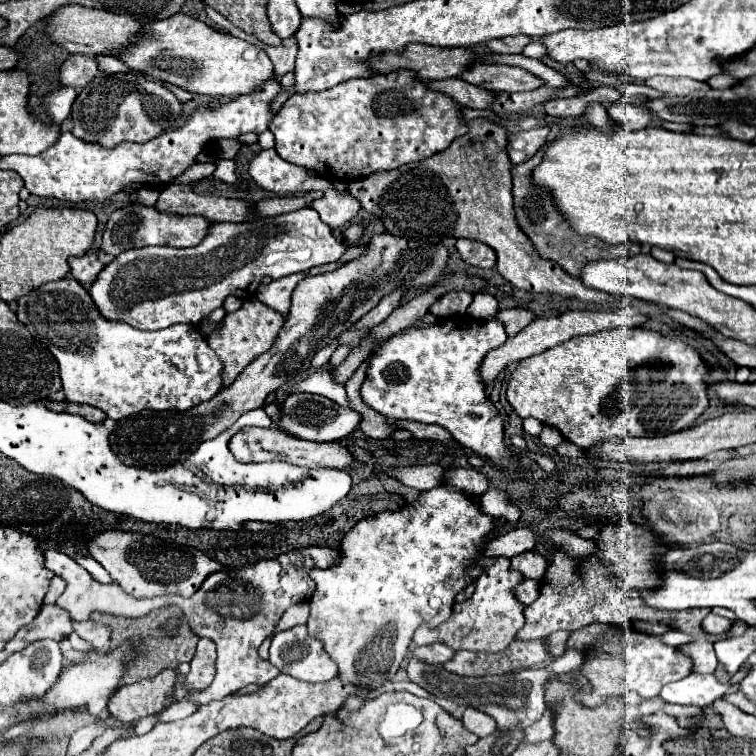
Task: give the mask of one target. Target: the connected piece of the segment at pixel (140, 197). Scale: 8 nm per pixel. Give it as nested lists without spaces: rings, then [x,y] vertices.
[[[144,186],[136,192],[137,202],[141,205],[151,207],[158,200],[160,191],[153,187]]]

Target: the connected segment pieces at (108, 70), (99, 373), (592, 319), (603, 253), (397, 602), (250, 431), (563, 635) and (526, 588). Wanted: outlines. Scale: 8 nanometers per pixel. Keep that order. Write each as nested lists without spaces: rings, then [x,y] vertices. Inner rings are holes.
[[[111,55],[96,56],[100,72],[104,74],[117,74],[133,72],[127,65]]]
[[[72,277],[46,283],[40,289],[18,299],[18,319],[28,327],[34,339],[42,341],[60,365],[62,389],[68,401],[98,407],[108,419],[122,419],[144,409],[190,409],[212,399],[222,389],[220,373],[224,369],[218,355],[206,343],[206,337],[194,325],[172,325],[160,331],[140,331],[122,321],[106,321],[94,305],[90,293]]]
[[[622,303],[620,307],[614,307],[614,309],[602,309],[602,311],[582,309],[582,311],[566,311],[566,313],[556,315],[556,317],[534,319],[516,337],[510,337],[506,341],[506,345],[502,345],[498,349],[492,349],[492,353],[486,353],[486,357],[482,361],[482,369],[480,369],[482,383],[484,385],[492,383],[498,377],[498,373],[504,371],[510,363],[522,361],[522,359],[532,357],[532,355],[538,355],[538,353],[542,353],[542,351],[546,351],[546,349],[550,349],[558,343],[568,341],[570,337],[586,335],[586,333],[598,333],[598,331],[604,331],[604,329],[614,329],[614,327],[642,327],[646,321],[650,321],[650,317],[644,315],[644,313],[634,311],[634,307],[628,305],[628,303]]]
[[[542,145],[538,149],[538,153],[534,157],[530,157],[528,161],[512,165],[512,171],[510,171],[512,173],[512,195],[514,195],[516,221],[518,221],[520,229],[532,241],[536,253],[544,259],[550,259],[550,261],[558,263],[572,277],[580,277],[582,265],[586,265],[590,261],[622,257],[626,253],[624,247],[606,245],[604,241],[598,241],[594,237],[582,237],[580,233],[574,233],[574,229],[570,229],[570,223],[562,217],[562,213],[558,213],[558,207],[554,205],[554,199],[550,197],[550,191],[532,181],[532,171],[540,165],[540,161],[544,157],[544,151],[546,151],[546,145]]]
[[[440,485],[428,491],[422,491],[418,495],[418,499],[398,511],[382,511],[376,513],[372,517],[366,517],[362,521],[358,521],[342,539],[340,543],[340,563],[332,565],[330,569],[312,569],[310,577],[316,581],[316,591],[312,595],[312,599],[308,601],[310,605],[310,617],[308,617],[308,631],[312,637],[318,637],[324,643],[324,651],[338,663],[338,677],[342,681],[354,683],[354,685],[382,685],[384,681],[394,679],[398,667],[402,665],[404,657],[408,655],[408,647],[412,643],[412,635],[418,629],[420,623],[428,623],[430,627],[440,625],[442,621],[446,621],[452,615],[452,605],[454,605],[454,597],[472,581],[476,581],[478,575],[482,575],[482,569],[478,567],[478,559],[482,557],[482,549],[486,547],[486,539],[488,535],[496,529],[496,519],[486,515],[482,511],[482,507],[478,503],[474,503],[474,497],[470,497],[468,493],[460,491],[458,487],[452,485]]]
[[[246,427],[240,429],[228,443],[232,455],[242,463],[262,463],[262,461],[288,461],[300,467],[332,467],[332,469],[346,469],[352,463],[352,455],[340,443],[314,443],[304,441],[294,435],[282,433],[276,427],[260,429],[260,427]]]
[[[554,631],[548,637],[544,637],[542,641],[548,645],[550,655],[552,657],[560,657],[566,651],[566,641],[570,637],[570,631]]]
[[[524,579],[522,585],[518,585],[518,589],[514,589],[514,593],[518,595],[518,599],[520,599],[524,605],[530,605],[530,603],[536,601],[538,589],[540,589],[540,583],[530,581],[530,579]]]

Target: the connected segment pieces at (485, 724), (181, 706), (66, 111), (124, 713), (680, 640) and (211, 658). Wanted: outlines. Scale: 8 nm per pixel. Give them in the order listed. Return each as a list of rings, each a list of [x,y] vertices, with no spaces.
[[[468,707],[464,711],[464,715],[462,715],[462,721],[464,721],[466,729],[472,731],[472,733],[476,733],[478,737],[490,735],[490,733],[496,731],[496,721],[490,715],[486,715],[486,713],[478,711],[478,709],[470,709]]]
[[[178,701],[174,703],[170,709],[162,711],[160,713],[160,721],[174,721],[174,719],[182,719],[182,717],[188,717],[190,713],[194,713],[200,705],[198,703],[192,703],[192,701]]]
[[[60,87],[60,89],[46,95],[44,105],[52,117],[52,123],[60,125],[70,115],[70,109],[72,109],[76,95],[78,95],[78,91],[74,87]]]
[[[164,669],[154,679],[142,679],[132,685],[124,685],[108,703],[108,711],[122,721],[142,719],[158,713],[164,707],[164,699],[174,683],[174,669]]]
[[[668,631],[668,633],[664,633],[662,637],[664,637],[664,641],[666,641],[668,645],[674,645],[674,647],[680,647],[680,645],[684,645],[686,641],[690,641],[690,633],[680,633],[680,631]]]
[[[200,639],[198,651],[194,659],[190,662],[190,672],[186,675],[184,687],[192,691],[202,691],[206,689],[216,673],[216,645],[210,639]]]

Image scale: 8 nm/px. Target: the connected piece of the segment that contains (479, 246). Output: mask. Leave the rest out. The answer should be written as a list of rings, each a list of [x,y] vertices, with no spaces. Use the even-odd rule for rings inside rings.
[[[458,239],[456,243],[462,259],[474,267],[492,269],[496,265],[496,253],[492,247],[486,247],[486,243],[472,241],[472,239]]]

